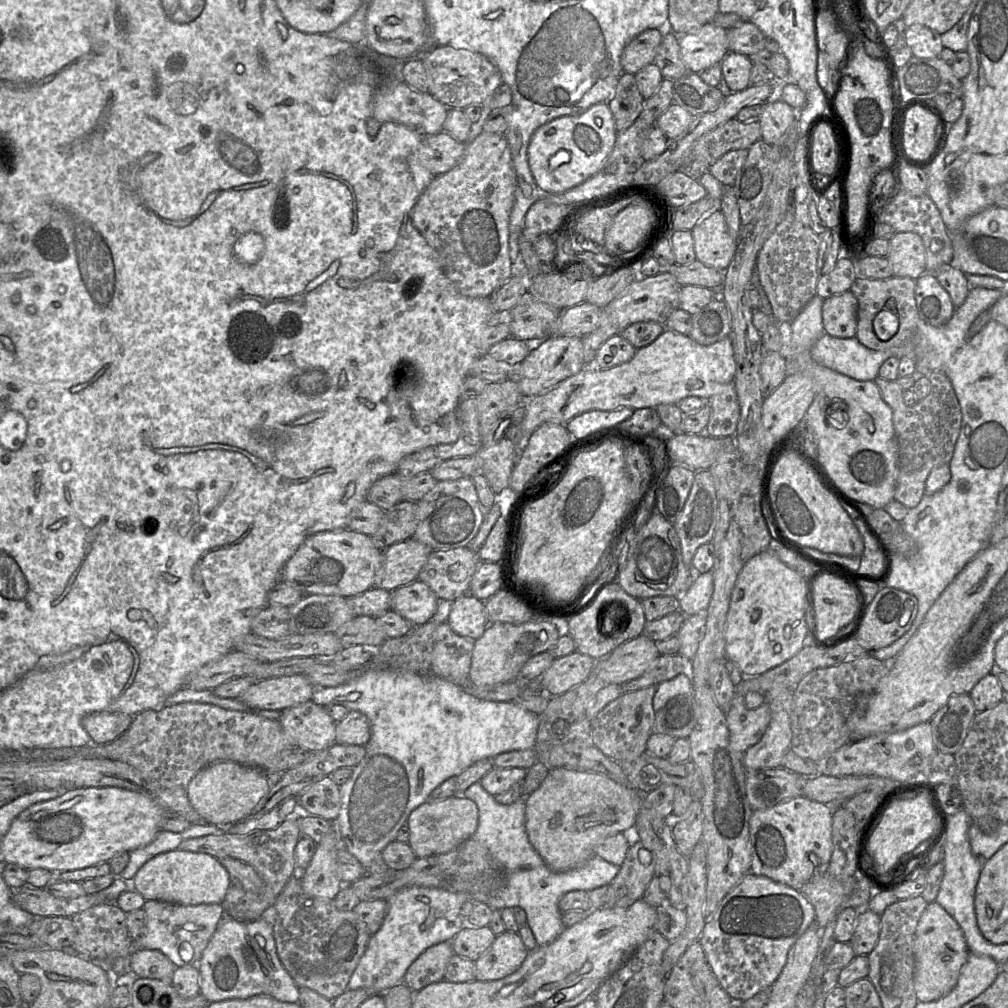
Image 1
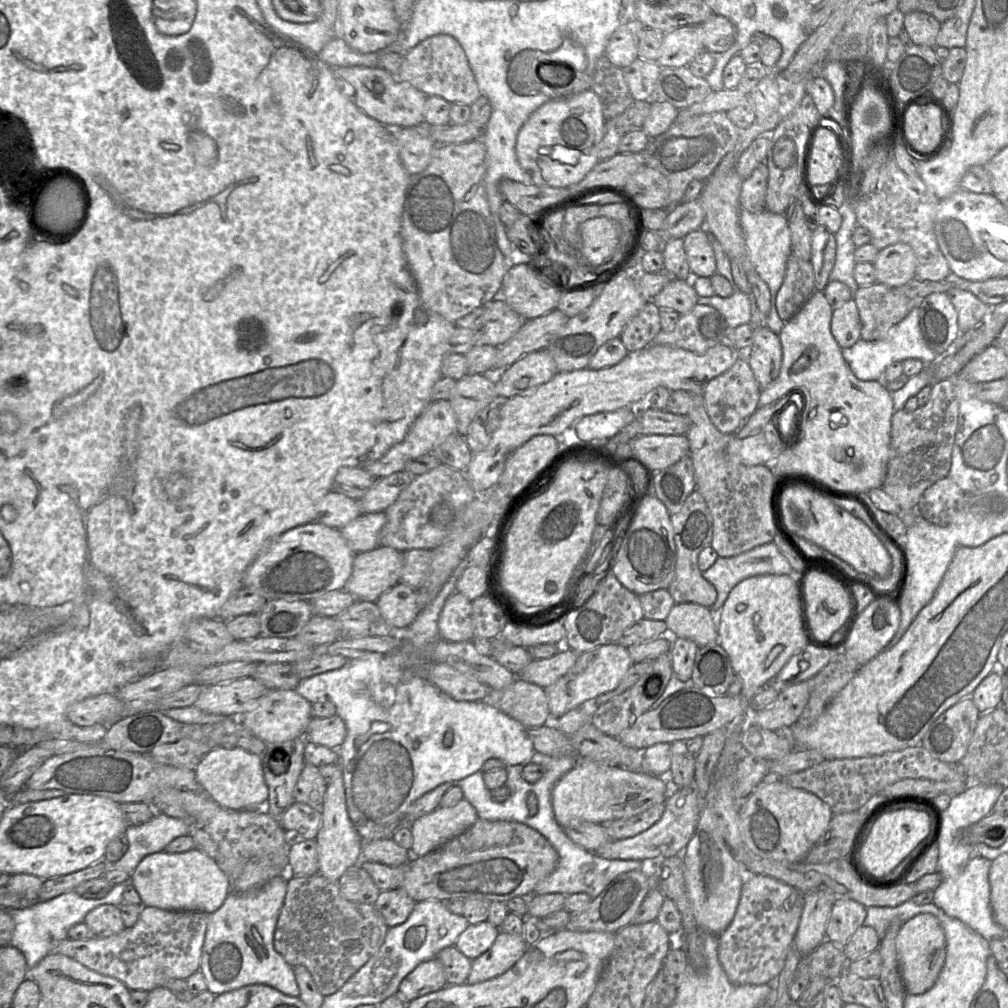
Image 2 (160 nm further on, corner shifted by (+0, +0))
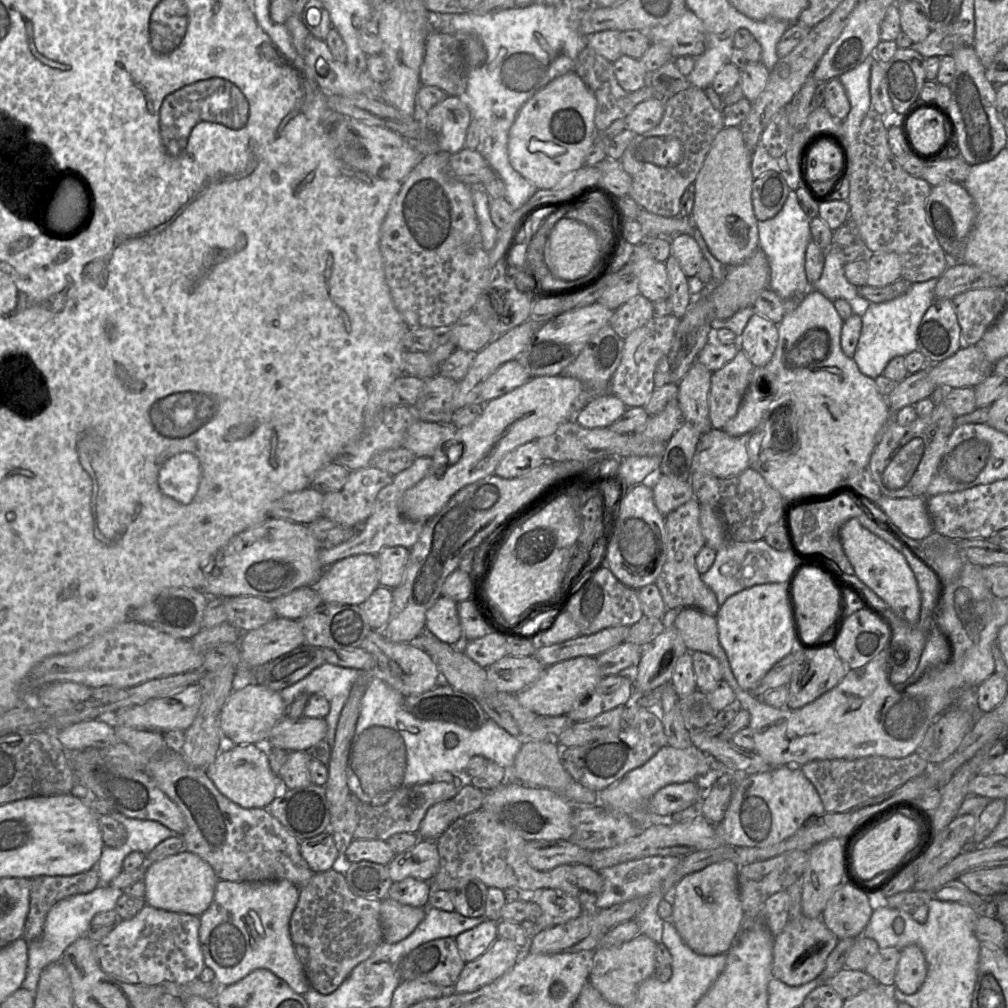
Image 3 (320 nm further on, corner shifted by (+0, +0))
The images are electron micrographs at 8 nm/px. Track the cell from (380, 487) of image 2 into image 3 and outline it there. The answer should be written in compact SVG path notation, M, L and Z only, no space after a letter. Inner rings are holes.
M373 466L352 470L341 490L324 494L322 517L348 527L354 527L358 522L366 521L374 509L379 491L391 483L393 475Z

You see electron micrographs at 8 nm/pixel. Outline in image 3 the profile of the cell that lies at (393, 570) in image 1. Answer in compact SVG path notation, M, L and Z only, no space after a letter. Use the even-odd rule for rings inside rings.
M358 554L326 567L314 588L324 603L361 605L378 586L376 556Z

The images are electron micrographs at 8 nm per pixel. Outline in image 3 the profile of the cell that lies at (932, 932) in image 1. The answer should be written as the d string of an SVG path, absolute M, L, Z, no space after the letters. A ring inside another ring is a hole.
M909 945L900 950L894 987L904 994L914 994L923 985L927 975L927 963L922 950Z

